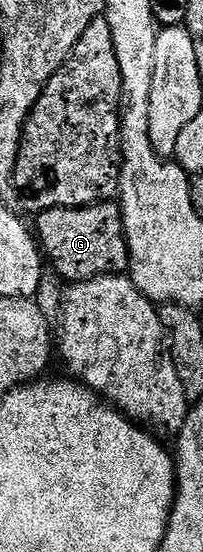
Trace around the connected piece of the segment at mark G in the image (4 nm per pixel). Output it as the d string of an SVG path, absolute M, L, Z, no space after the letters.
M116 202L88 204L84 208L51 208L35 217L34 232L43 255L56 267L55 275L65 281L91 281L104 278L107 272L124 272L128 266L128 240L124 236L124 220L120 217L120 205Z

